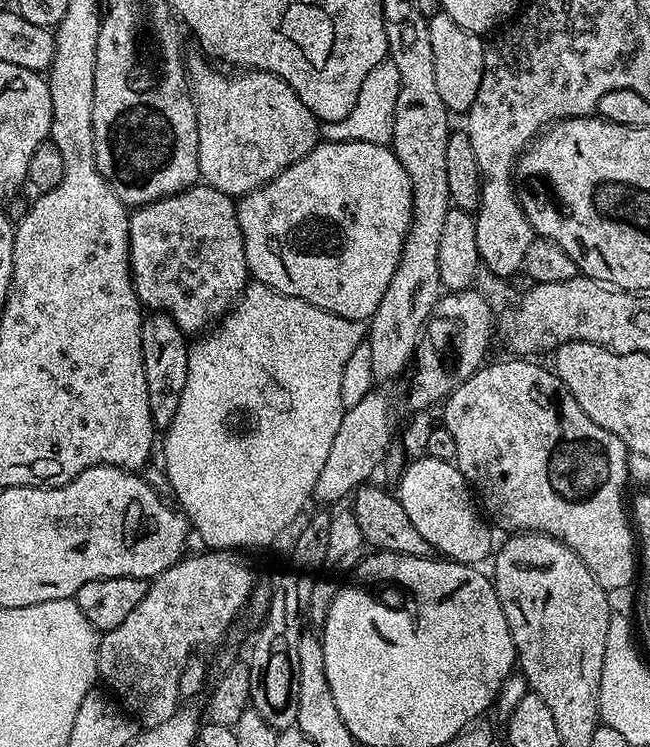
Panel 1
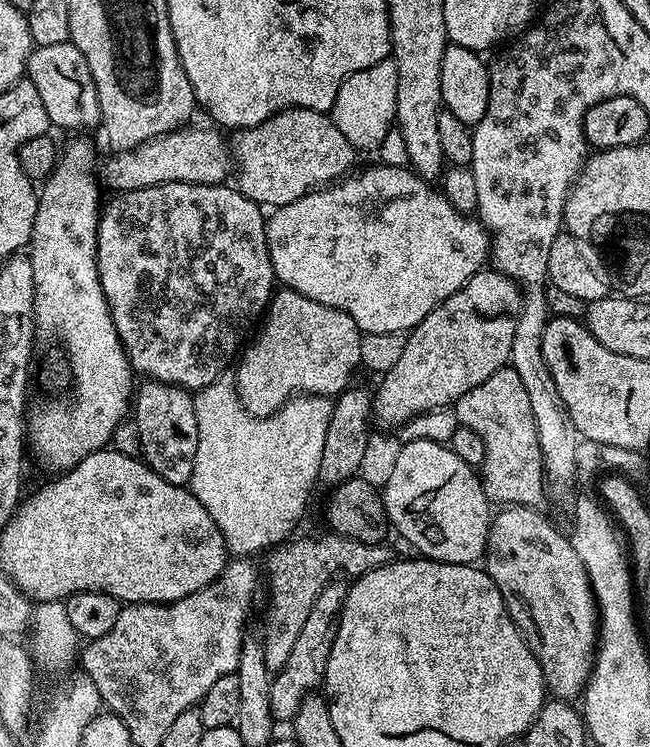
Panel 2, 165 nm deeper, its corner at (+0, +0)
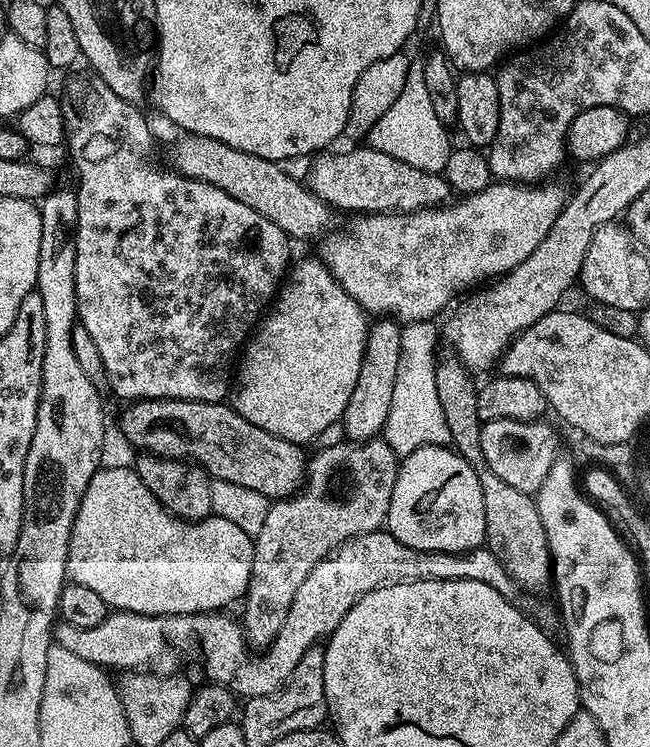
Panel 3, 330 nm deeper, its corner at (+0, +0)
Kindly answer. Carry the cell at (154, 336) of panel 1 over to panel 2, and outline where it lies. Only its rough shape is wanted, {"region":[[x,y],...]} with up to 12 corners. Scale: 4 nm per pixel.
{"region":[[145,379],[134,392],[141,457],[192,483],[194,396]]}

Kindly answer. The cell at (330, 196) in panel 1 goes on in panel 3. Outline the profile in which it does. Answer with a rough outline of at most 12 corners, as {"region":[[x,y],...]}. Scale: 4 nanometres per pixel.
{"region":[[493,182],[356,214],[318,256],[365,313],[404,324],[499,278],[570,195]]}

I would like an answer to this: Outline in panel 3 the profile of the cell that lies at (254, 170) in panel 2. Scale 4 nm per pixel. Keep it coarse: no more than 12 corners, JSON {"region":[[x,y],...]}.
{"region":[[369,146],[325,150],[309,190],[347,214],[449,203],[441,173]]}

